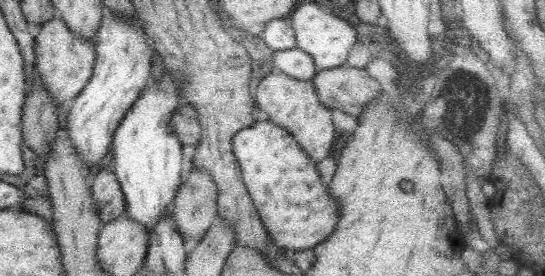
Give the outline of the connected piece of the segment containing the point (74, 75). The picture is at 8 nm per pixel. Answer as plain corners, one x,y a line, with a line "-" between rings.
58,16
42,24
38,34
33,37
35,76
56,107
62,102
76,98
88,82
95,58
93,44
92,38
82,38
72,34

